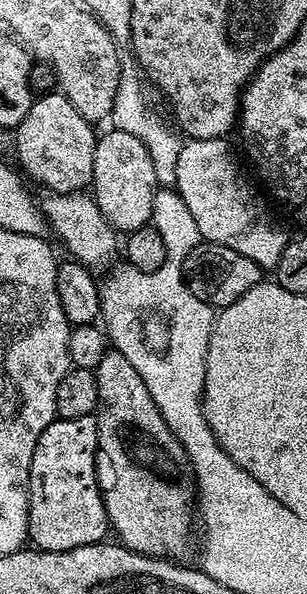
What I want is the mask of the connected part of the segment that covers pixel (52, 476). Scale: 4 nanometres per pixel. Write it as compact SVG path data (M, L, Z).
M90 415L86 418L70 418L69 420L57 418L52 421L50 426L46 426L46 430L42 430L42 434L38 438L38 446L34 450L34 458L30 462L30 482L28 483L28 540L39 551L65 552L66 550L74 550L78 546L101 543L107 537L104 535L109 535L110 525L106 514L106 506L104 505L104 492L102 487L100 488L99 482L96 481L96 456L98 460L99 447L100 435L98 434L95 415Z

